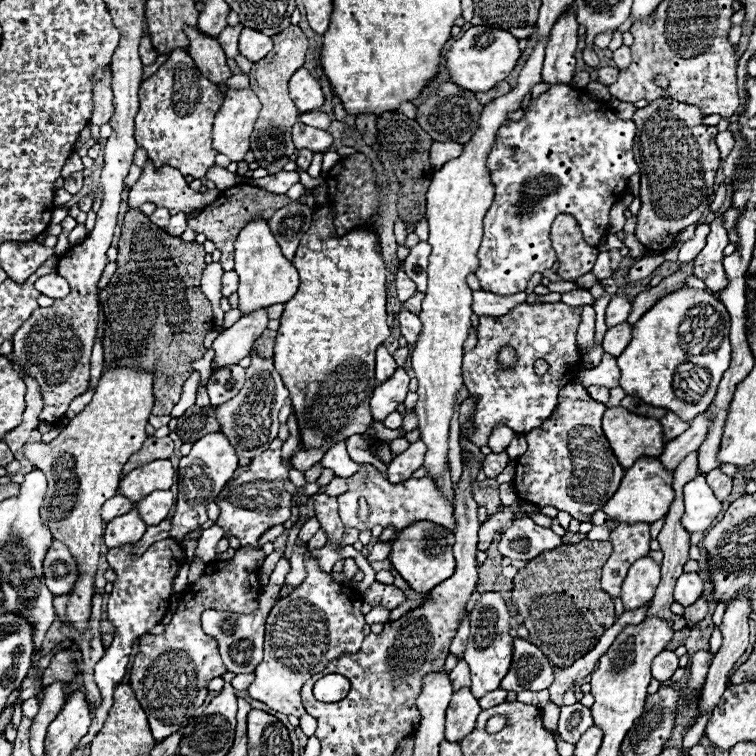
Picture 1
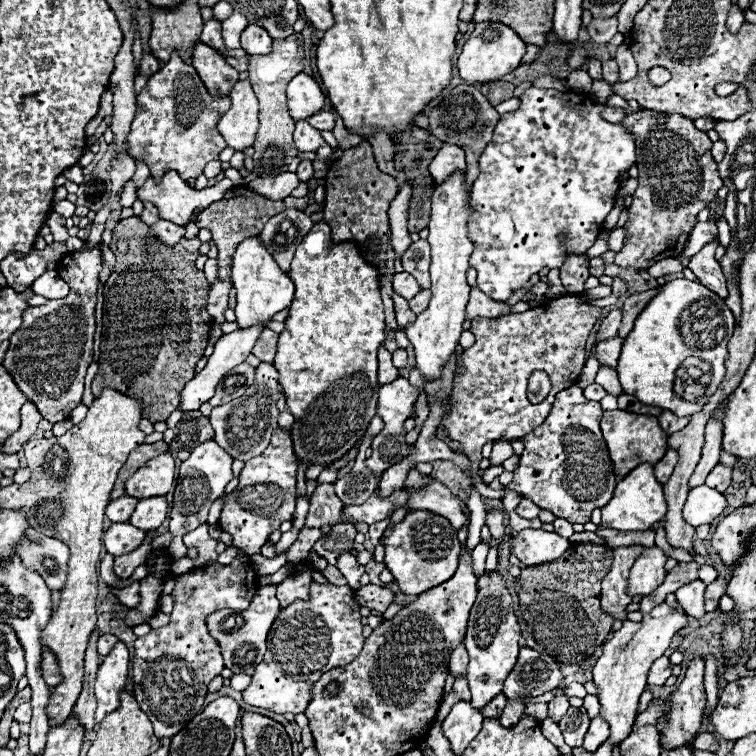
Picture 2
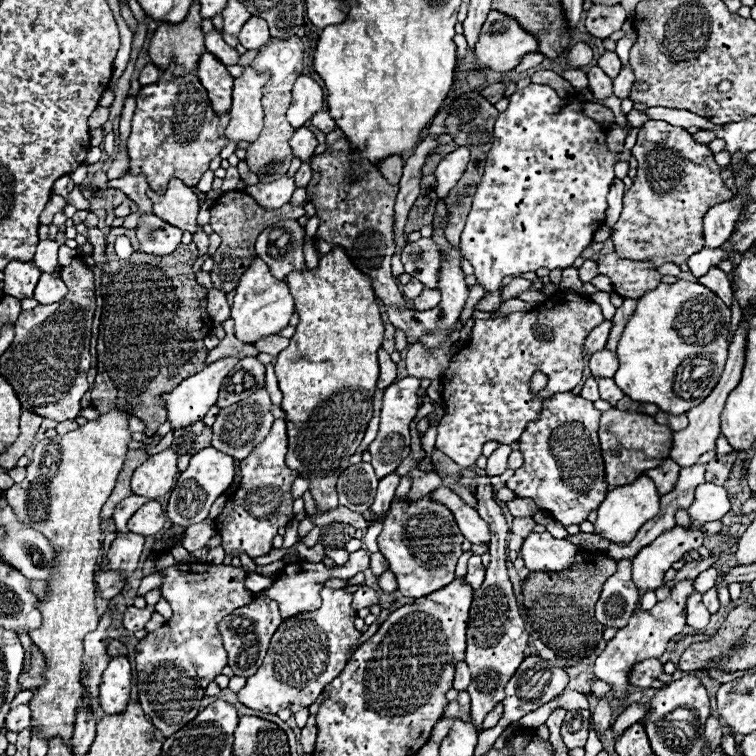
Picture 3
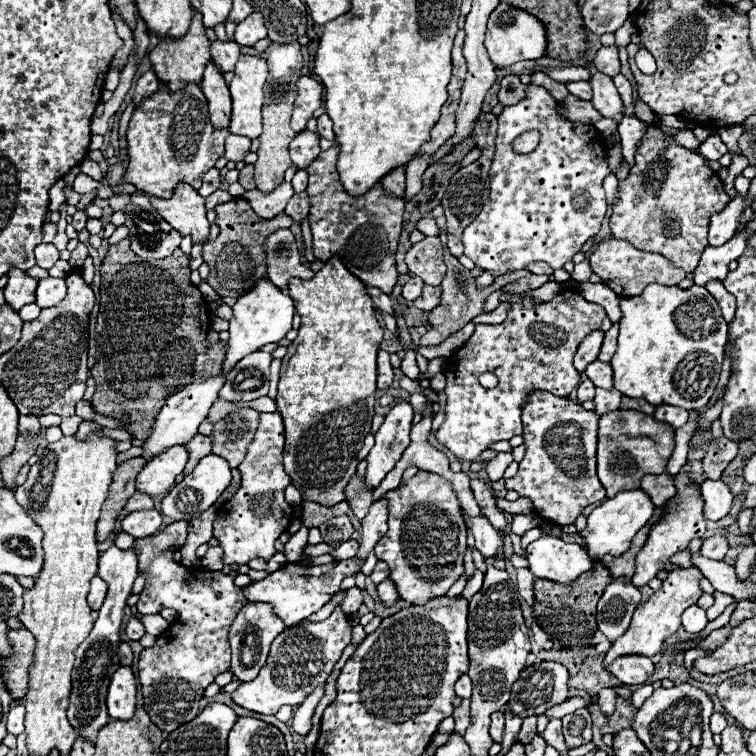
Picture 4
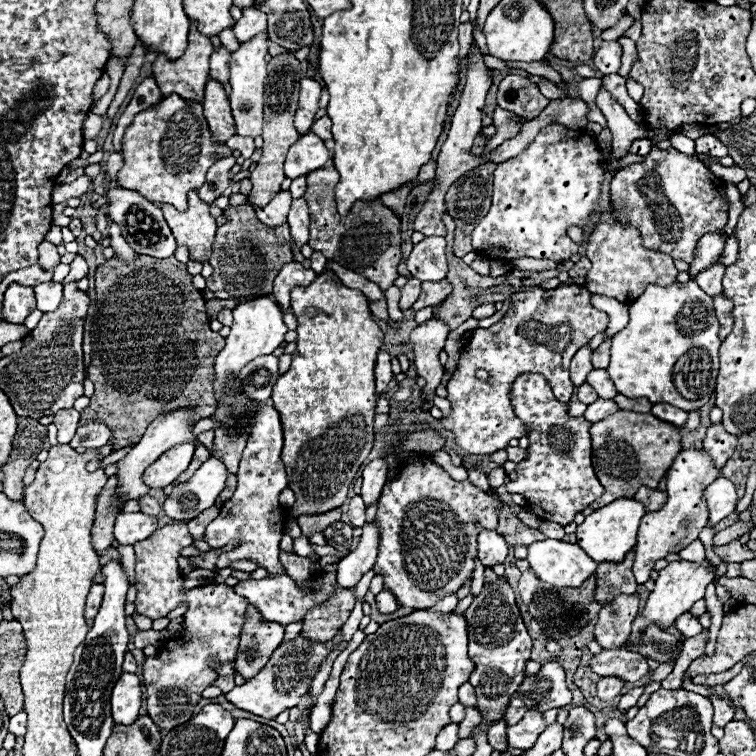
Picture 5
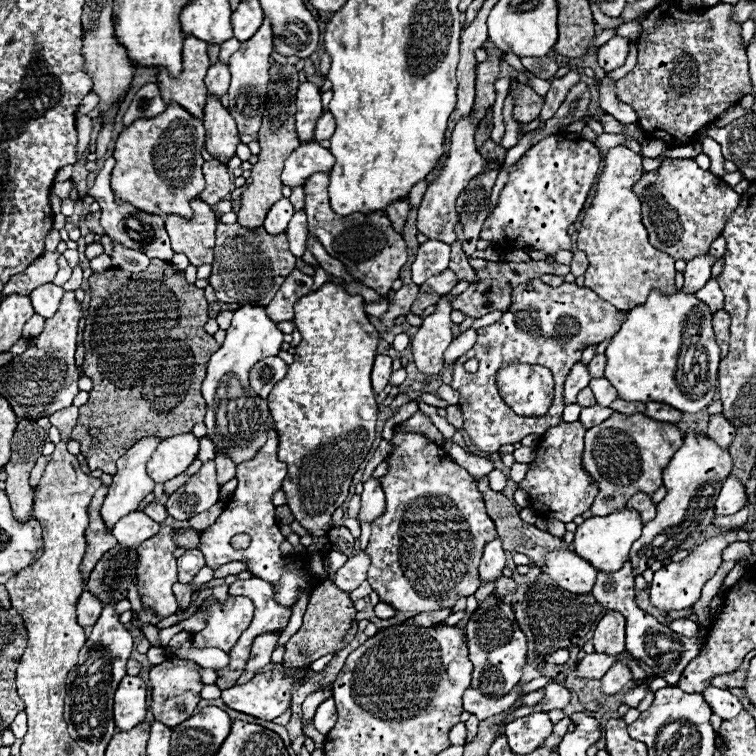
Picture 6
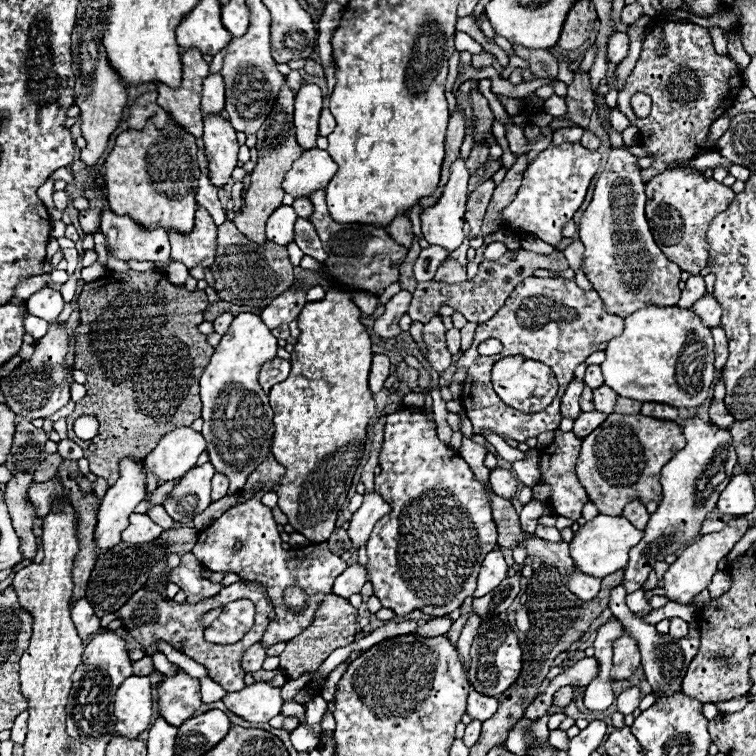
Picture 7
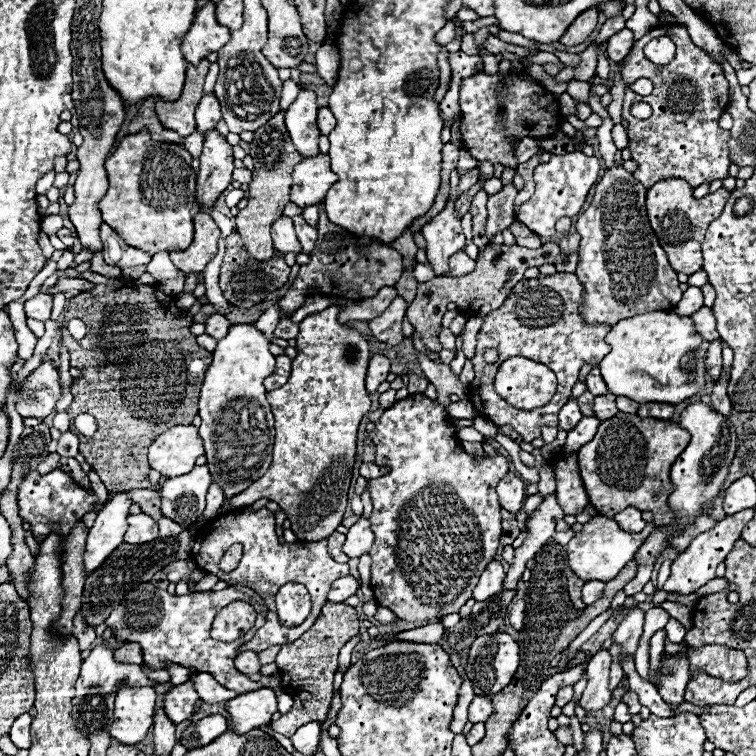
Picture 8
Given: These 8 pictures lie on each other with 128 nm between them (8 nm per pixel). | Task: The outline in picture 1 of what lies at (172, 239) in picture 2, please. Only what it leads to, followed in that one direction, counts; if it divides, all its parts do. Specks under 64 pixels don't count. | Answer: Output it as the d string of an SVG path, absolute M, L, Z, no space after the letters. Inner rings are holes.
M178 212L170 218L170 226L168 226L168 234L170 236L178 236L186 230L186 222L188 222L188 214L186 212Z

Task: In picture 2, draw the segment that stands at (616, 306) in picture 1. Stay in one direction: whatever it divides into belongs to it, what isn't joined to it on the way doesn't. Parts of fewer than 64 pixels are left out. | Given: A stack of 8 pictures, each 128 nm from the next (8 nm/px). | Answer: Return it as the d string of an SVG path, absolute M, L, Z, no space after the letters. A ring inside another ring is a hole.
M612 310L608 312L608 316L602 320L600 328L598 328L598 340L604 340L604 338L614 338L618 334L618 328L620 328L620 322L622 322L622 310Z

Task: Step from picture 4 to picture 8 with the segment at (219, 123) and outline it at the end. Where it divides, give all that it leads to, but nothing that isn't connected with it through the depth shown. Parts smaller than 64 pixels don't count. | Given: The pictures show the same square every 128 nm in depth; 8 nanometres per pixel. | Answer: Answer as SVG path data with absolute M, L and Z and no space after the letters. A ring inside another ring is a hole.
M208 130L204 134L204 150L200 156L196 202L204 206L214 206L218 196L230 186L232 170L232 146L218 130Z

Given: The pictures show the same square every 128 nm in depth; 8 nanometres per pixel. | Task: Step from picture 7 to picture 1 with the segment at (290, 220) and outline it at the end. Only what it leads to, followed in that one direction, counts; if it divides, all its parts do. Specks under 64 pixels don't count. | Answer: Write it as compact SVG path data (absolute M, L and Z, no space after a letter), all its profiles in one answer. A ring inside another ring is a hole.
M280 170L278 174L270 174L266 178L258 178L254 180L254 186L260 186L272 194L286 194L290 186L298 184L300 182L300 176L298 172L286 172L286 170Z

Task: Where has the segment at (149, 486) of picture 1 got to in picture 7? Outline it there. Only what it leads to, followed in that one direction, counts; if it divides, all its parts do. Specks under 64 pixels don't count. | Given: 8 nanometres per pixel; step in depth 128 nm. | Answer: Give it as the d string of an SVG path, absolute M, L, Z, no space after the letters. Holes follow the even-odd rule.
M184 426L166 434L158 446L144 458L144 468L160 482L182 478L196 466L198 456L206 450L206 440L200 432Z

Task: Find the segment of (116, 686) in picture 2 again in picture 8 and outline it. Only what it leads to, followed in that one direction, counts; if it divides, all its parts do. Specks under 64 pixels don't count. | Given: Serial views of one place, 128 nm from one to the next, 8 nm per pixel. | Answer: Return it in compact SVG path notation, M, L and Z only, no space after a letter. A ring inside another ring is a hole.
M124 686L116 692L114 724L110 736L120 744L142 742L152 726L156 692L152 686Z

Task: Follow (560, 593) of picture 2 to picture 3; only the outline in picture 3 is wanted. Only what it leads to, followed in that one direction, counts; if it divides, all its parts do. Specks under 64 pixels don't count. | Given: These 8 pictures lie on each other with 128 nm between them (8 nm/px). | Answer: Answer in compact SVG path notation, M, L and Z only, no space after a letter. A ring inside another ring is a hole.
M578 552L576 562L562 572L530 572L524 580L522 594L528 608L528 622L536 626L540 640L562 658L584 658L596 650L604 626L594 618L594 606L600 598L602 584L616 572L616 562L604 552Z

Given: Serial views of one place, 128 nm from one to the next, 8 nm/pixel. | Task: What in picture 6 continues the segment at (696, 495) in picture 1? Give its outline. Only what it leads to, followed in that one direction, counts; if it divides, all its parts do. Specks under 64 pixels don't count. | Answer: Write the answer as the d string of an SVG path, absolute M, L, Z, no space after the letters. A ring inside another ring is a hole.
M728 476L720 488L720 494L716 498L714 514L716 516L730 516L736 514L746 504L746 490L742 482L734 476Z

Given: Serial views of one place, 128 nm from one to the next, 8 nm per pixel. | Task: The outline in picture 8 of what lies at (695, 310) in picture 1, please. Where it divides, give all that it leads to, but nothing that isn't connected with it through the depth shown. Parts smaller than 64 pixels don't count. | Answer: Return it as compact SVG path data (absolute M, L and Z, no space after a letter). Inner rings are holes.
M654 310L624 318L612 326L606 342L612 346L612 350L600 362L600 370L608 390L616 396L626 396L640 404L680 404L706 386L706 376L690 376L690 372L680 368L680 358L704 344L704 338L696 334L690 316L678 316L676 312L668 310Z

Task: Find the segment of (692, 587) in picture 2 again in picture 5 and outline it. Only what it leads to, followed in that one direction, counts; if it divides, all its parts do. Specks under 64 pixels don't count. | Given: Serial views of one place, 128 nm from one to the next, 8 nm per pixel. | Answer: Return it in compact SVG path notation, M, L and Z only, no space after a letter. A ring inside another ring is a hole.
M688 612L688 614L682 614L682 616L676 620L676 628L678 628L686 638L692 638L692 636L696 636L696 634L700 634L700 632L704 630L702 624L698 622L698 618L692 616L690 612Z

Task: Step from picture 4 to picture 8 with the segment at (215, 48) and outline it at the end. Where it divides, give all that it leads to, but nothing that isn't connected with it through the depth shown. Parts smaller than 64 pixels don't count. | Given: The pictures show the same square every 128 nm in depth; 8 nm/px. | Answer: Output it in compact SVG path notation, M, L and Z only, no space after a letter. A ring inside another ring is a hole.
M204 94L198 108L196 108L196 122L198 122L198 132L204 134L204 130L216 128L216 122L222 118L220 112L220 102L216 100L214 94Z

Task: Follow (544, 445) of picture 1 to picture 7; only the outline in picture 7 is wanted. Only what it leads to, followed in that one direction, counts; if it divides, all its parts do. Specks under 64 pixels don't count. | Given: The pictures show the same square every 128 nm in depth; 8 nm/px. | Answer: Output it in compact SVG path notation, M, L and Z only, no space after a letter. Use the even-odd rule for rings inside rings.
M508 356L498 360L492 370L492 384L496 394L502 398L502 402L512 406L514 410L528 412L528 414L544 410L554 400L554 392L558 390L556 376L546 364L540 364L536 360L526 360L520 356ZM556 430L554 442L540 452L540 484L550 486L550 498L548 498L546 504L558 516L564 516L564 518L570 518L570 520L578 520L582 506L588 502L588 494L582 488L582 484L580 484L580 480L576 478L576 472L574 472L576 462L578 462L578 454L580 454L580 444L582 444L582 440L576 438L574 432Z

